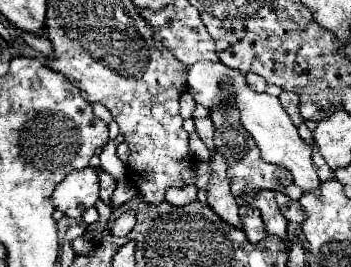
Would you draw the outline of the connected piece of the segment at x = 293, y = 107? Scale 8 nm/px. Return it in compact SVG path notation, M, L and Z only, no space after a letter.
M283 91L283 93L279 95L279 101L281 101L281 105L285 107L285 111L289 113L293 125L299 127L299 123L303 121L301 115L299 115L299 97L297 97L295 93L291 93L291 91Z

